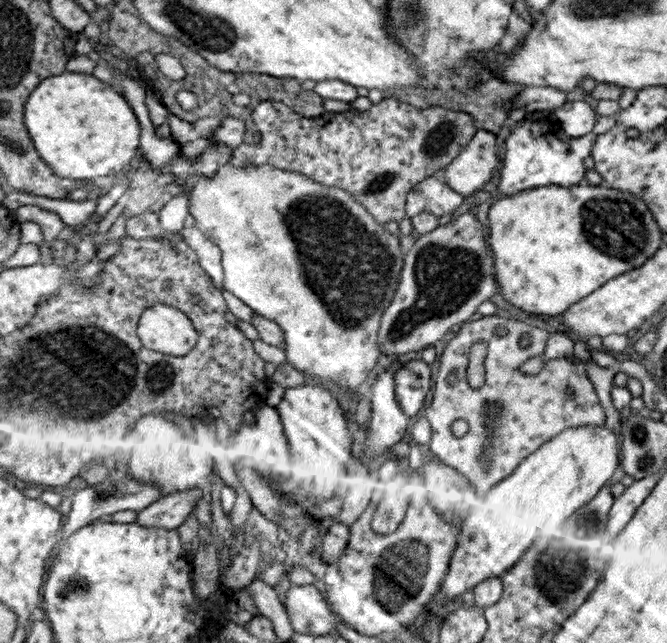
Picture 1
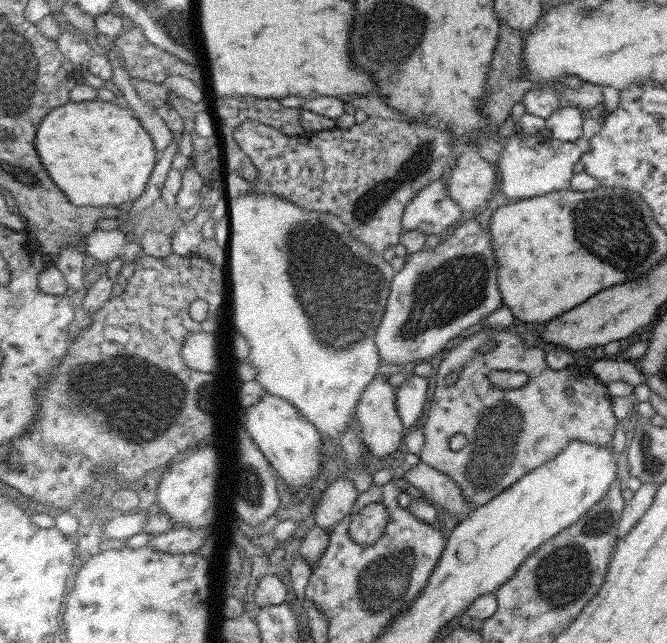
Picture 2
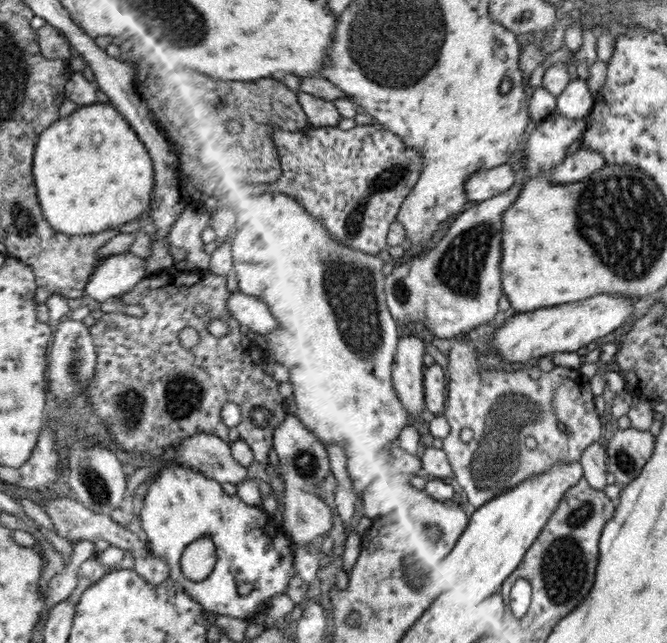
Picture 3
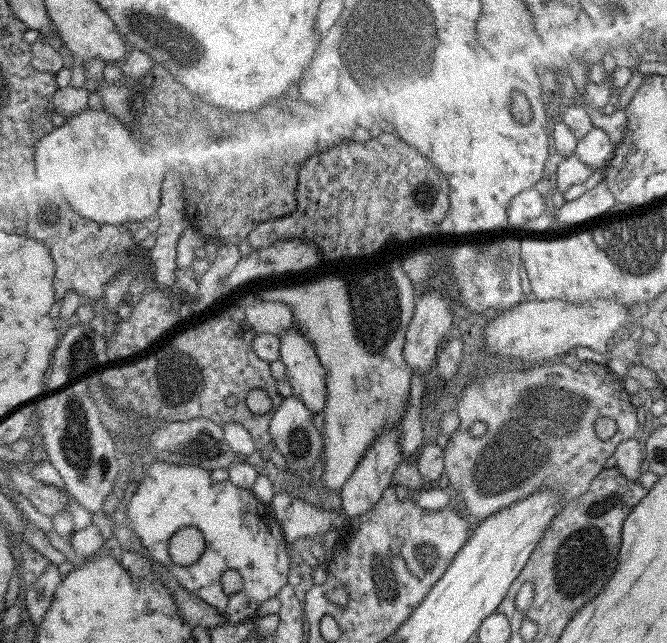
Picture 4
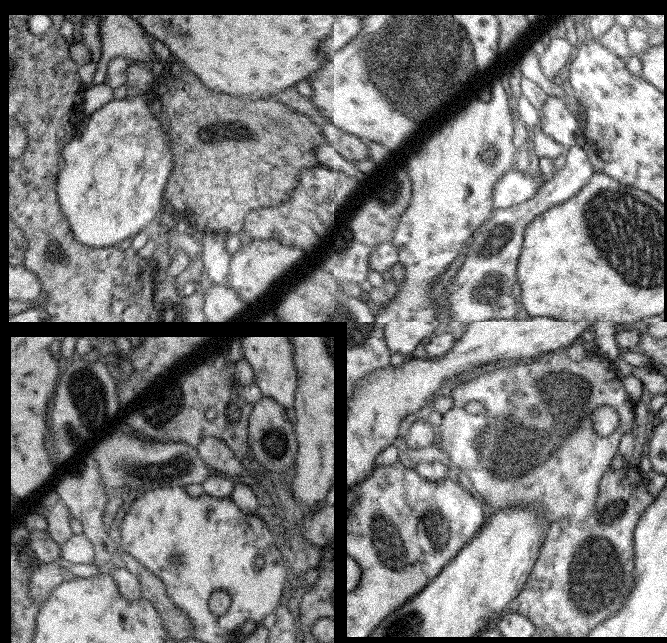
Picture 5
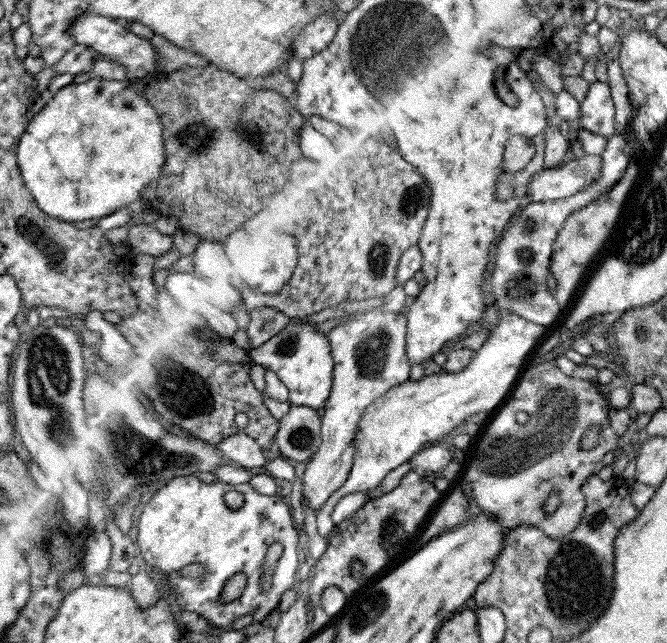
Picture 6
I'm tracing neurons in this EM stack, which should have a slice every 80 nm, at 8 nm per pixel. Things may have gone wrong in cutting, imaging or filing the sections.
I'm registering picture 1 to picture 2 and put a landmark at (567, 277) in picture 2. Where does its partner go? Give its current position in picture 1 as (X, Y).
(570, 271)

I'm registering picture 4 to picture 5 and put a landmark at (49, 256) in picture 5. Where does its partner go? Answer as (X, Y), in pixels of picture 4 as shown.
(50, 225)

